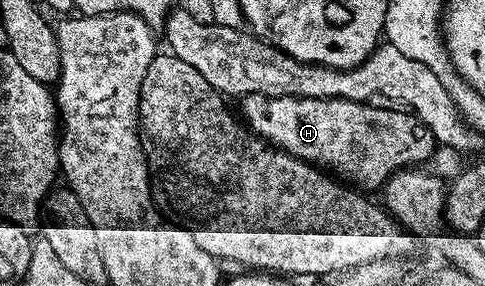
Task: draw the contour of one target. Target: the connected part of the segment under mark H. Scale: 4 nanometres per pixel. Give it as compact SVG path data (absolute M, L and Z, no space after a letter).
M262 93L243 96L239 103L243 122L261 139L268 140L282 151L289 151L305 163L321 169L333 167L345 175L345 180L361 183L356 184L361 188L383 188L401 169L424 165L438 150L431 129L415 113L392 105L375 107L377 104L372 101L359 103L353 99L315 99Z

